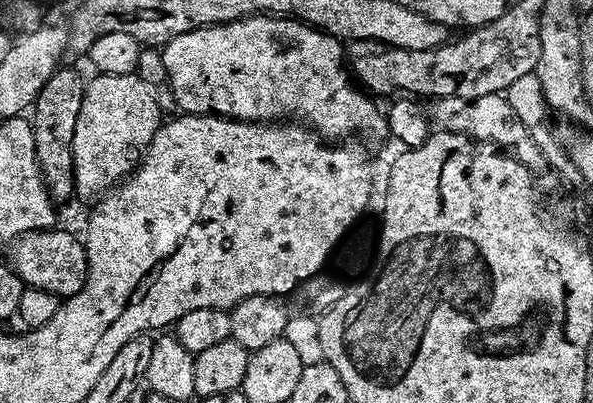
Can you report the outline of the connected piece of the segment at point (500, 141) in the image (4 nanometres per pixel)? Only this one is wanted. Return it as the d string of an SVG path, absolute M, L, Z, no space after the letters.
M506 94L476 99L431 99L428 104L428 107L425 107L426 114L438 130L461 133L470 139L492 143L496 149L511 155L532 173L548 170L545 153L537 149L537 141L533 141L529 129L525 129L525 125L521 125L521 117L513 113L513 105L509 105Z

